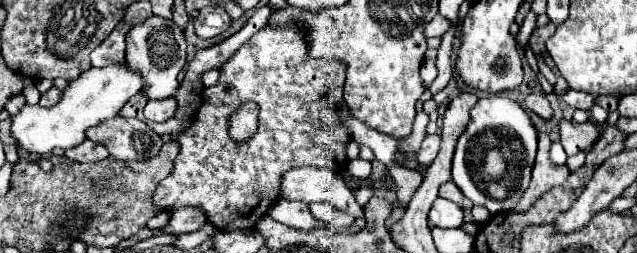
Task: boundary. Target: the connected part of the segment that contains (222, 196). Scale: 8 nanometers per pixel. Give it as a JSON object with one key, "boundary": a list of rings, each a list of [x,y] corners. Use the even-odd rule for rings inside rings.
{"boundary":[[[267,23],[219,67],[219,81],[203,89],[203,105],[197,111],[193,127],[177,137],[181,151],[175,159],[175,169],[153,193],[153,205],[157,209],[171,213],[185,207],[199,207],[207,223],[221,231],[249,231],[279,199],[285,171],[293,167],[329,167],[337,175],[345,171],[351,129],[341,113],[339,101],[343,101],[343,95],[339,91],[345,83],[347,65],[339,59],[313,59],[305,35],[305,29],[299,25],[283,27]],[[247,99],[259,105],[259,129],[247,145],[237,145],[229,139],[227,119]]]}

